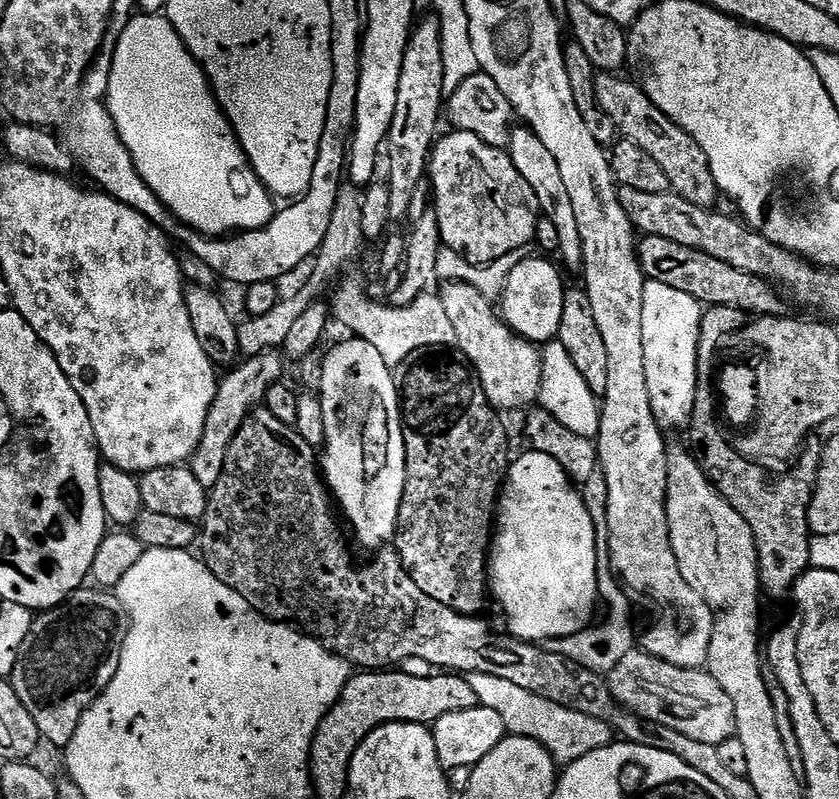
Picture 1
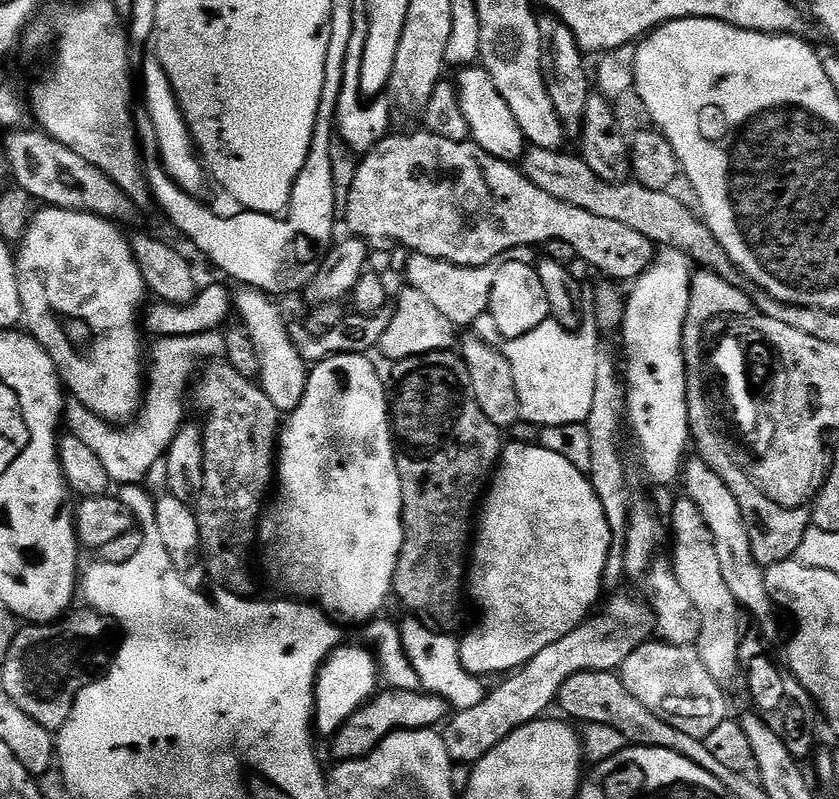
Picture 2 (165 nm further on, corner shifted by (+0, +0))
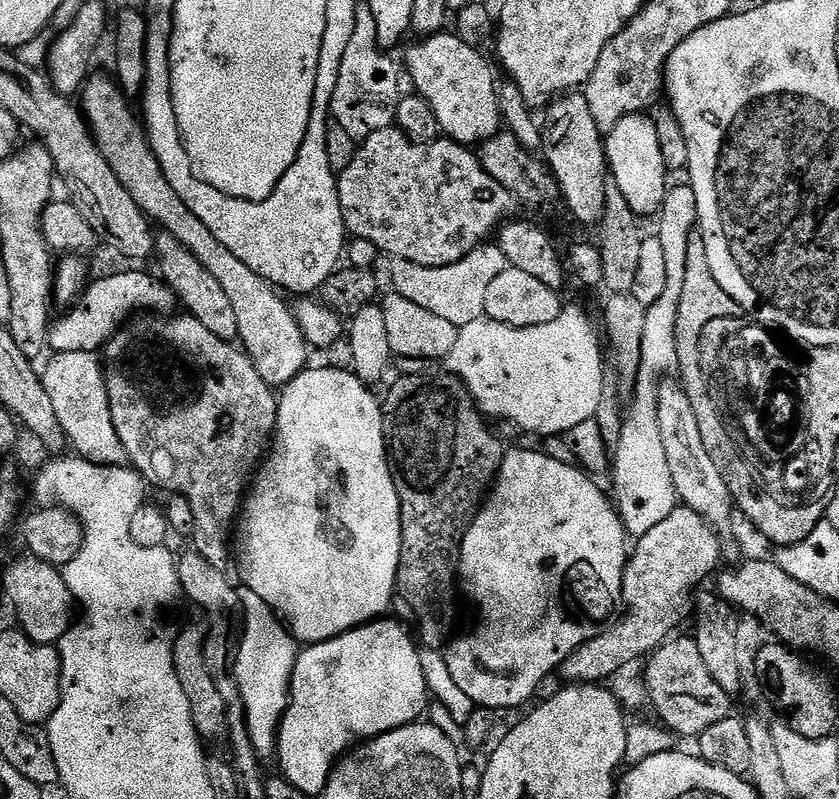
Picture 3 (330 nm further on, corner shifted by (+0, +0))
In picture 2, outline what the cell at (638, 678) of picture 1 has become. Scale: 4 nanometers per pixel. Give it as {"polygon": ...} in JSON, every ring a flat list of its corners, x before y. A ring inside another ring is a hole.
{"polygon":[[649,642,638,646,622,662,618,670,620,680,662,722,703,740,710,730,715,730,722,721,729,719,728,700,724,697,725,689,706,670,699,651,693,645,674,646,663,642]]}

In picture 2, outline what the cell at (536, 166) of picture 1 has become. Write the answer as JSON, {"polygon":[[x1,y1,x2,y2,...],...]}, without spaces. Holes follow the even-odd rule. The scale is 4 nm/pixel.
{"polygon":[[464,66,459,72,460,77,455,77,454,83,460,94,462,114,466,116,471,143,486,150,486,154,496,160,519,161,526,151,526,141,514,114,510,114,510,106,506,106,506,98,498,94,490,74,482,66]]}

